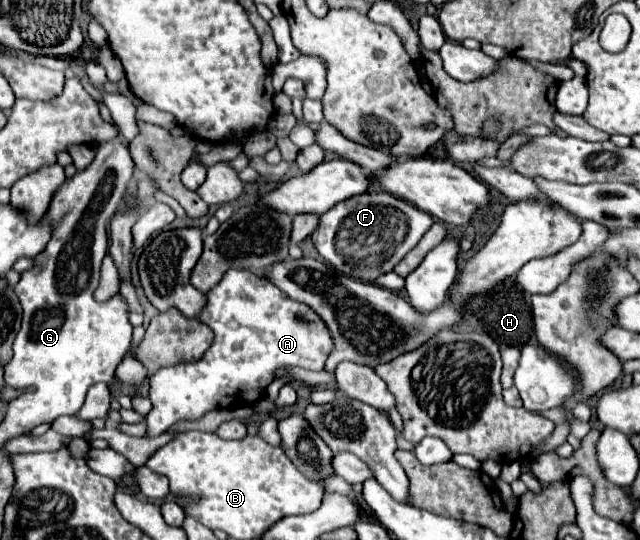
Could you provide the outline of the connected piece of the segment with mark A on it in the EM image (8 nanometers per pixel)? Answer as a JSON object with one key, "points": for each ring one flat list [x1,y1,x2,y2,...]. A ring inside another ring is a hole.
{"points":[[229,270,223,274,221,282,207,292,207,306,201,312,199,320,213,328,215,340,213,346,205,352,205,356,191,364,177,364,173,368,161,368,151,376,151,402,153,408,147,414,147,434,159,436,169,430,177,420,197,420,209,410,217,408,239,408,251,406,257,396,265,392,269,382,273,380,273,372,277,366,299,366,305,370,323,370,325,360,333,350,333,338,329,328,321,320,317,312,313,312,307,304,297,302,277,286,269,284,269,280,255,276,249,270]]}

